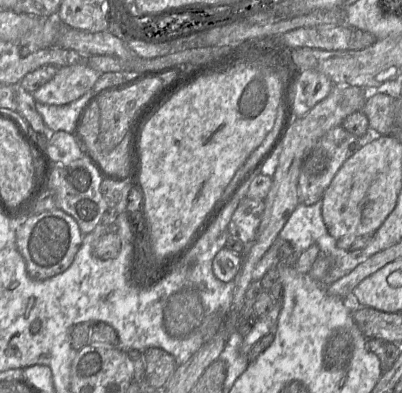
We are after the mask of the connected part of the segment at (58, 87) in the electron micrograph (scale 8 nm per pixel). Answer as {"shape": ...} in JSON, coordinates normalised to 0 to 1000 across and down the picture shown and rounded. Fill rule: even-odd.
{"shape":[[[204,160],[159,168],[147,173],[139,191],[80,242],[90,262],[172,265],[226,229],[251,188]]]}

